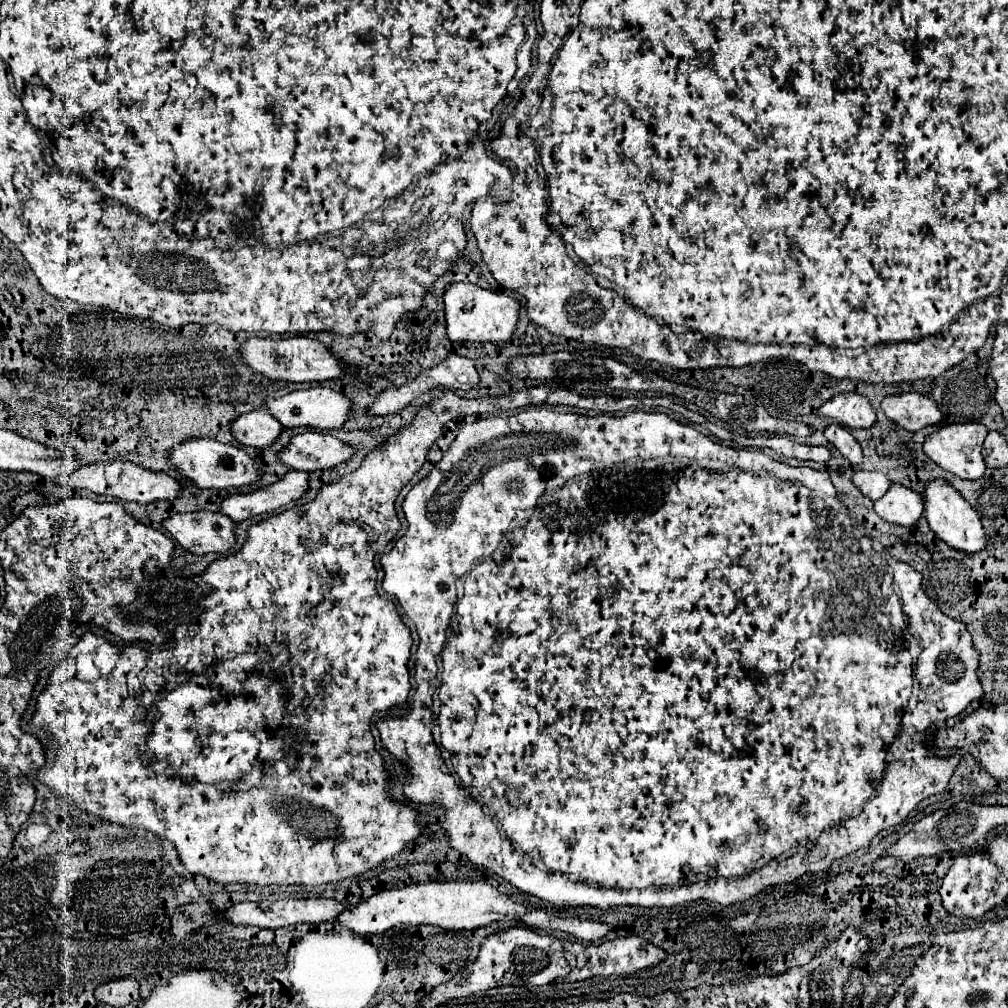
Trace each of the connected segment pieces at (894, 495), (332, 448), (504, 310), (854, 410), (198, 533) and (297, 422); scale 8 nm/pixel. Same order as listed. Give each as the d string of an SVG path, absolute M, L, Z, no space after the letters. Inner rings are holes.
M894 483L886 491L886 495L874 503L874 509L888 523L914 527L924 513L924 503L922 503L922 495L918 495L912 489L906 489L900 483Z
M306 431L294 435L290 445L280 453L282 461L290 469L302 471L318 471L318 469L334 469L340 463L346 463L354 457L354 447L332 437L330 433Z
M452 283L444 293L444 305L448 337L452 341L506 341L516 329L520 311L520 303L514 297L508 297L504 293L492 293L472 283Z
M840 393L834 399L826 401L818 413L850 429L868 429L876 421L876 413L870 407L868 399L858 393Z
M178 513L166 519L162 527L194 555L226 553L236 543L236 523L224 513Z
M318 385L318 387L306 389L306 391L292 391L280 399L270 399L266 403L266 407L288 429L306 425L310 429L324 431L324 429L340 429L348 421L348 417L352 413L352 399L340 391Z

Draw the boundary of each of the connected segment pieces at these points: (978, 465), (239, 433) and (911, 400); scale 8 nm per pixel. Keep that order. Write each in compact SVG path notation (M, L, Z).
M954 423L954 425L946 425L946 427L940 427L938 431L928 435L928 439L924 441L924 453L934 463L938 463L942 469L958 475L960 479L976 481L986 471L986 463L982 459L982 441L984 441L986 433L988 433L988 429L984 425L980 425L980 423Z
M266 409L246 413L232 423L232 435L238 439L238 443L258 449L270 447L280 437L282 429L284 427Z
M902 393L884 397L882 401L884 415L906 431L920 431L928 425L938 425L942 421L942 413L938 405L920 393Z

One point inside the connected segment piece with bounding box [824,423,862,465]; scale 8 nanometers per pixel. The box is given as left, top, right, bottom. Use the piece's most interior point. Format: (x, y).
(839, 437)

